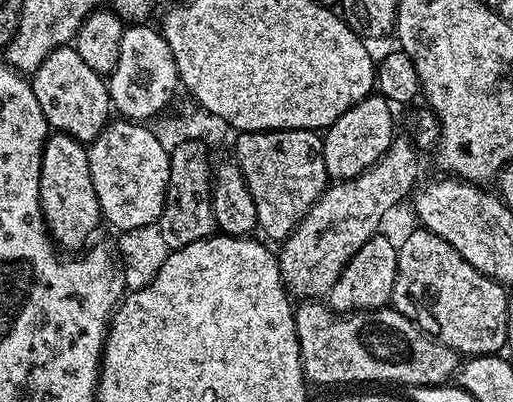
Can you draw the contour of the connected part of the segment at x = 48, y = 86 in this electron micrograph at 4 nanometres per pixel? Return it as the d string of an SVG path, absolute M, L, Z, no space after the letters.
M74 45L57 48L45 59L41 68L30 75L29 81L33 96L37 96L37 104L41 104L41 112L52 131L89 144L107 127L113 114L108 83L104 75L93 72L93 68L77 56Z

